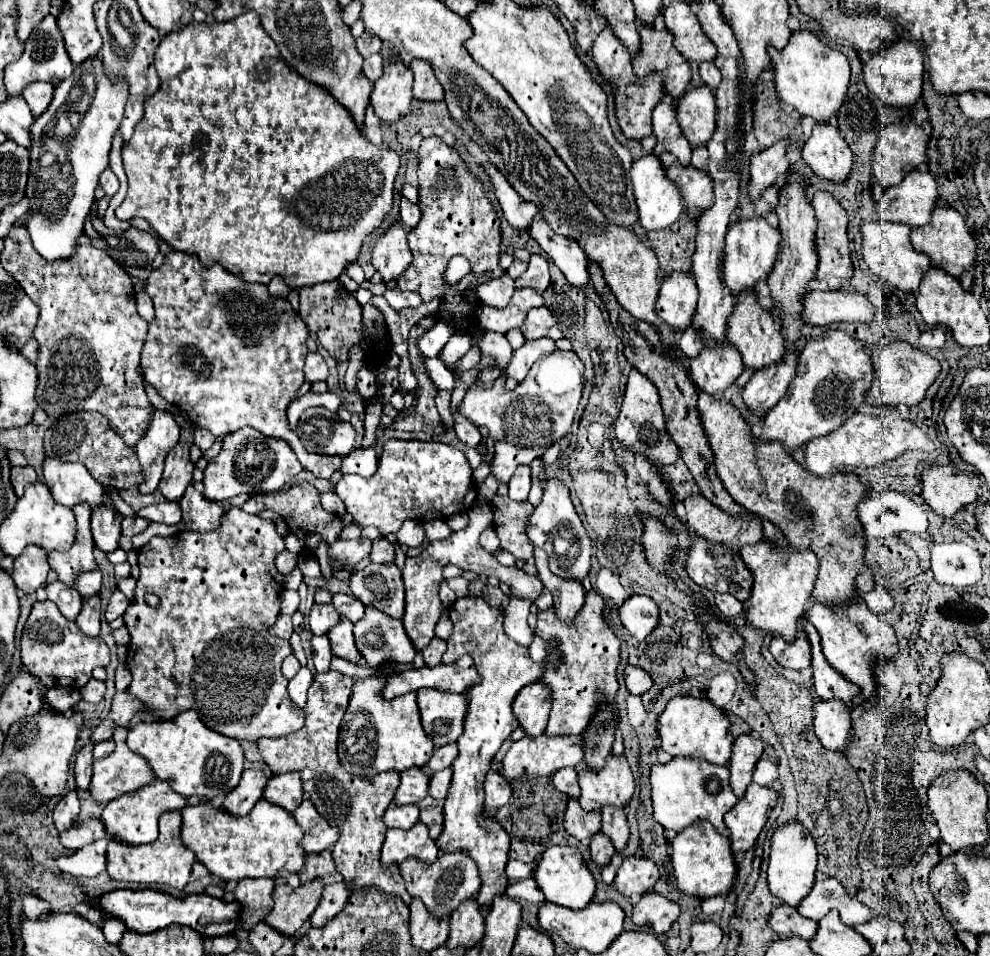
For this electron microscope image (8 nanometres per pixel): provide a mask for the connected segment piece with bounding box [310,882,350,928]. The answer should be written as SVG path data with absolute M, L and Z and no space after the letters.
M334 882L330 886L324 888L324 898L320 900L318 908L312 914L312 926L324 926L330 918L334 918L344 904L348 902L350 894L348 894L348 886L344 886L344 882Z

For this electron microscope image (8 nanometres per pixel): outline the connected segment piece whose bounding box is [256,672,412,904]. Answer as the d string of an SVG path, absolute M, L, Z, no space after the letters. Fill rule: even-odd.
M326 672L326 674L318 674L314 680L316 682L312 682L310 686L308 702L304 708L306 712L304 728L300 728L296 734L276 740L260 738L256 742L258 750L264 762L270 766L272 774L296 770L302 778L304 792L310 794L320 816L330 826L336 826L340 830L340 838L332 848L332 856L338 872L344 876L344 882L350 884L350 890L376 886L384 892L398 894L406 904L410 904L412 896L404 886L404 878L400 878L400 868L384 866L380 862L380 846L386 832L386 824L382 822L382 816L388 808L388 802L392 802L400 786L400 774L388 770L384 774L366 778L366 776L348 774L344 766L340 766L338 762L340 758L336 752L338 728L350 700L352 678L340 672ZM318 678L322 678L322 682L318 682Z

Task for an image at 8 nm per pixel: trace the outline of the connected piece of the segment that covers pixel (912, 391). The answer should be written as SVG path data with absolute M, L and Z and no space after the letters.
M894 340L888 344L866 344L864 346L874 364L874 380L866 394L866 402L872 406L916 406L926 396L928 388L940 374L940 362L906 340Z

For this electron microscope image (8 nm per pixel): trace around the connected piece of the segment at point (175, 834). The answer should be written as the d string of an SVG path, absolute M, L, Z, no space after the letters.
M168 812L160 816L160 834L156 842L144 846L128 846L126 842L108 840L108 874L114 880L144 882L144 884L166 884L176 890L182 890L188 884L190 868L196 862L196 856L180 840L180 812Z

